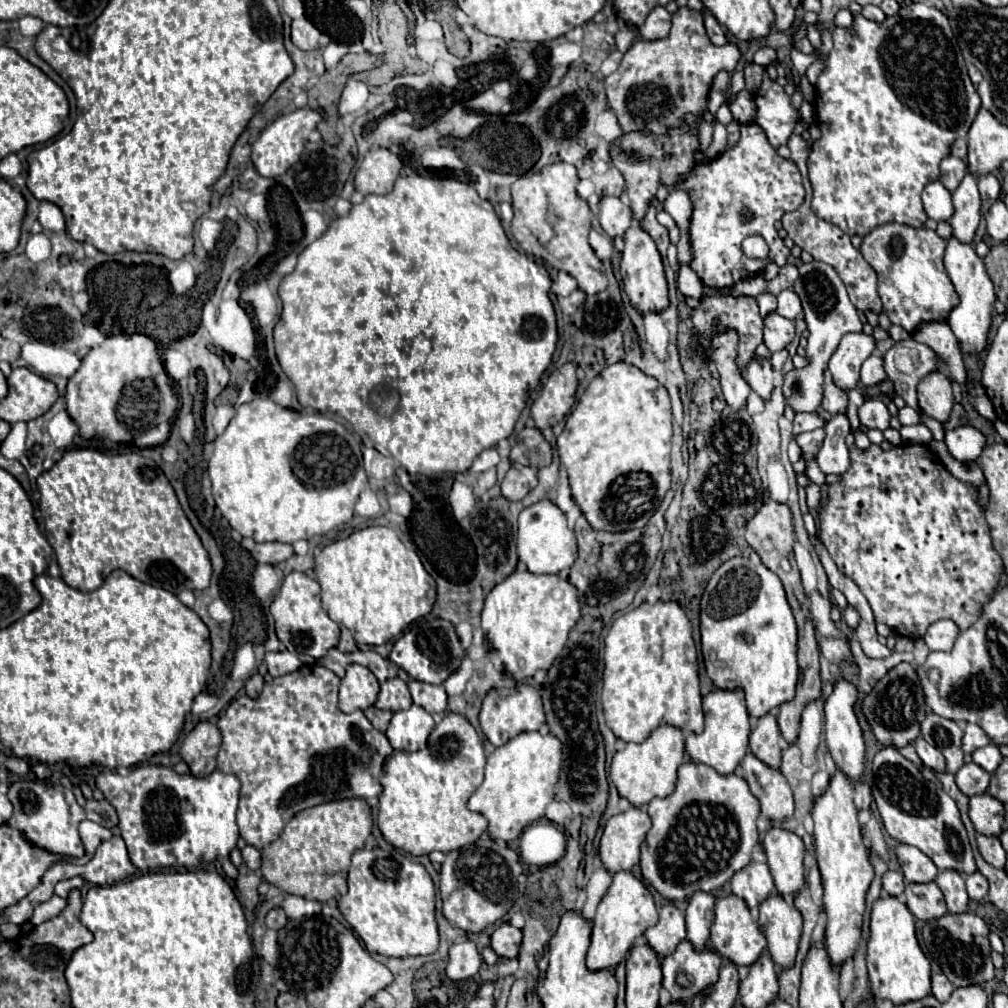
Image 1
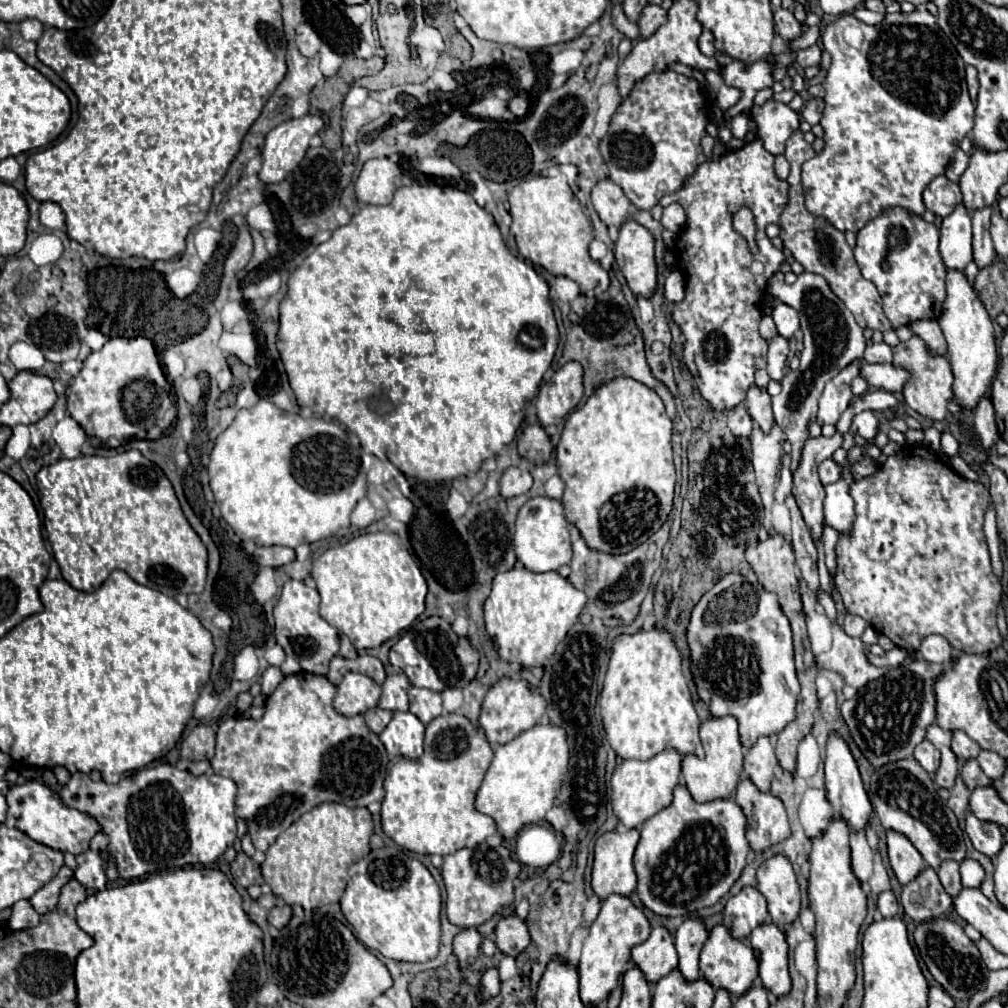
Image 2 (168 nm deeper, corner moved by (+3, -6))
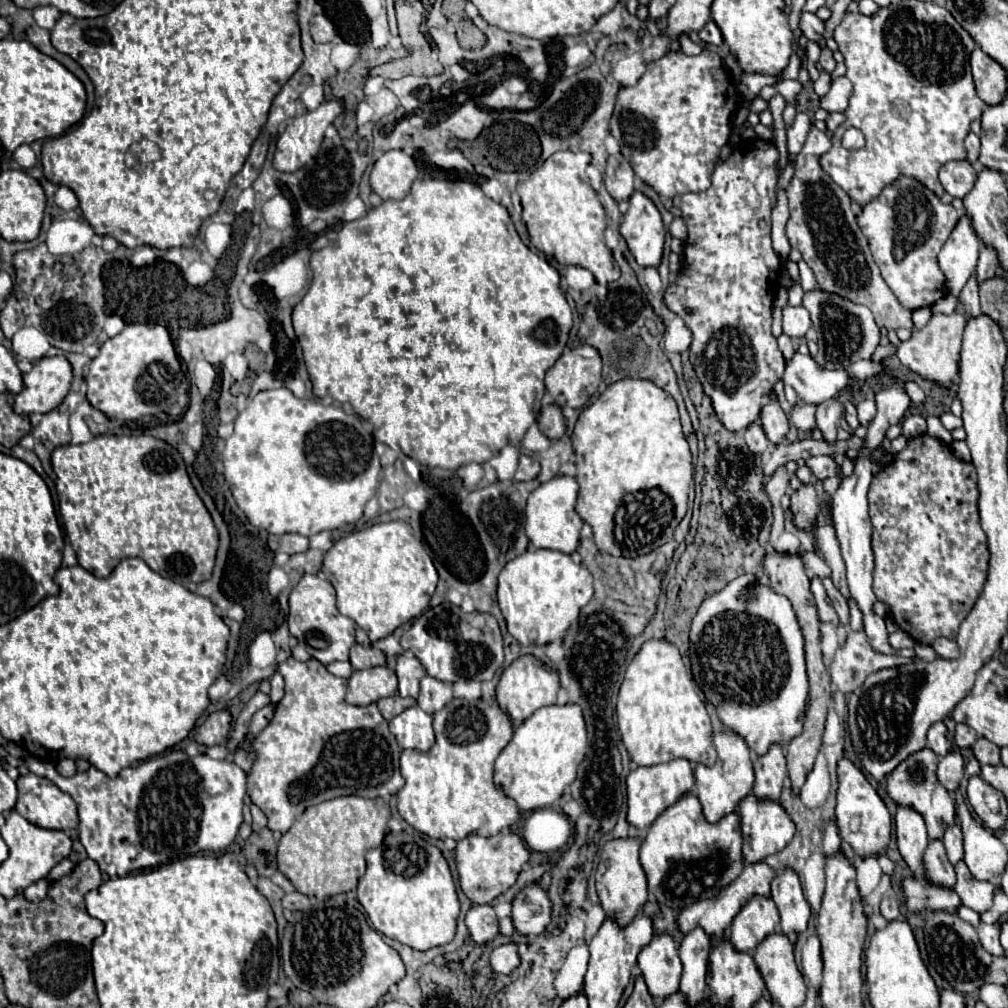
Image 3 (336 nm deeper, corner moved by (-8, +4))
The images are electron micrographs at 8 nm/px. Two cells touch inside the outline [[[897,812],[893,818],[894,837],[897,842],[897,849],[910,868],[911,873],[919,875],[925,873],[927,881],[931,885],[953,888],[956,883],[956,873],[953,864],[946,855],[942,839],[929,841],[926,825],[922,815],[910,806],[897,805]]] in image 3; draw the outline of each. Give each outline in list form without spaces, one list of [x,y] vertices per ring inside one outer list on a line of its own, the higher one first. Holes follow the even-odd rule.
[[[897,805],[897,812],[893,818],[894,837],[897,842],[897,849],[910,868],[911,873],[919,875],[923,871],[924,851],[928,847],[929,838],[922,815],[910,806]]]
[[[942,839],[931,840],[924,851],[923,873],[931,885],[953,888],[956,883],[956,873],[953,864],[946,855]]]

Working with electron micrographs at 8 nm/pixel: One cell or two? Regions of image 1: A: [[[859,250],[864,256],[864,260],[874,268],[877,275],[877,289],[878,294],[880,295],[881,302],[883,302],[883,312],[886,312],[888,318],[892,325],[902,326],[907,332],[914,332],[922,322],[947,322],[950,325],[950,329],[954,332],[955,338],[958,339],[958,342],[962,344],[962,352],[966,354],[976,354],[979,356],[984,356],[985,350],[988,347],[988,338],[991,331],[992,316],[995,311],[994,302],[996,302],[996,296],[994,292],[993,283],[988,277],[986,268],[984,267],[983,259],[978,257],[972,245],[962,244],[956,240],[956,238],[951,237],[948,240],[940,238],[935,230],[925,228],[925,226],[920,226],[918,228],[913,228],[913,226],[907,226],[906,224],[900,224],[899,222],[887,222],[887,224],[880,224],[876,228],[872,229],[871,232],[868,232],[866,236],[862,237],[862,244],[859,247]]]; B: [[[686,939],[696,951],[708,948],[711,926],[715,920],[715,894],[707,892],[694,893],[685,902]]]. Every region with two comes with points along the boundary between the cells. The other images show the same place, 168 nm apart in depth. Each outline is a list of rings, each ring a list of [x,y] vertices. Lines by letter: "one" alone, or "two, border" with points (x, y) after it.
A: two, border (947, 240), (942, 263), (955, 290), (957, 301), (949, 311), (945, 321)
B: one

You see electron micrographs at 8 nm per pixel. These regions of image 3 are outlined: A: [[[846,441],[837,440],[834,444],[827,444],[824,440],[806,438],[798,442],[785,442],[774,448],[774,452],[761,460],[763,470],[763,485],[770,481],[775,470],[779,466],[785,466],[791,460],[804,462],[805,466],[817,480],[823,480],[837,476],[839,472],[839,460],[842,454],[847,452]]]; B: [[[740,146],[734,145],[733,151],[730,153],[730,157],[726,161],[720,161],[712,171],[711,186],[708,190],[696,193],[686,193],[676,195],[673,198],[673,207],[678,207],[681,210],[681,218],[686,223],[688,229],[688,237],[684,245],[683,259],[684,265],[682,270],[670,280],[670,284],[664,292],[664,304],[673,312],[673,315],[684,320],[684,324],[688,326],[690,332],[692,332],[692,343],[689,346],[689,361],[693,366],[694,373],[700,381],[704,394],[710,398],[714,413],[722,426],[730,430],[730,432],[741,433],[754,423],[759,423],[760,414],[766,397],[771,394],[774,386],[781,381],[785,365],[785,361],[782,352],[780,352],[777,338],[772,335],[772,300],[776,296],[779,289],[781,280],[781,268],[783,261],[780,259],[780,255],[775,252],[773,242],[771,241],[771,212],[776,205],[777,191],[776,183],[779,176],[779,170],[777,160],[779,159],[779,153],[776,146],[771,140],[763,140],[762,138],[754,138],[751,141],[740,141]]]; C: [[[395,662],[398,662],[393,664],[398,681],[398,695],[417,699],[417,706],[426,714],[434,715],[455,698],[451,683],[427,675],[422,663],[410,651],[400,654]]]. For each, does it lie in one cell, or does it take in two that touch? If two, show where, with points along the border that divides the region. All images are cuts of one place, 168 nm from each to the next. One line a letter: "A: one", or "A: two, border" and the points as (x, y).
A: two, border (838, 460), (830, 454), (817, 454), (810, 455), (803, 461)
B: one
C: two, border (427, 675), (419, 682), (417, 699)

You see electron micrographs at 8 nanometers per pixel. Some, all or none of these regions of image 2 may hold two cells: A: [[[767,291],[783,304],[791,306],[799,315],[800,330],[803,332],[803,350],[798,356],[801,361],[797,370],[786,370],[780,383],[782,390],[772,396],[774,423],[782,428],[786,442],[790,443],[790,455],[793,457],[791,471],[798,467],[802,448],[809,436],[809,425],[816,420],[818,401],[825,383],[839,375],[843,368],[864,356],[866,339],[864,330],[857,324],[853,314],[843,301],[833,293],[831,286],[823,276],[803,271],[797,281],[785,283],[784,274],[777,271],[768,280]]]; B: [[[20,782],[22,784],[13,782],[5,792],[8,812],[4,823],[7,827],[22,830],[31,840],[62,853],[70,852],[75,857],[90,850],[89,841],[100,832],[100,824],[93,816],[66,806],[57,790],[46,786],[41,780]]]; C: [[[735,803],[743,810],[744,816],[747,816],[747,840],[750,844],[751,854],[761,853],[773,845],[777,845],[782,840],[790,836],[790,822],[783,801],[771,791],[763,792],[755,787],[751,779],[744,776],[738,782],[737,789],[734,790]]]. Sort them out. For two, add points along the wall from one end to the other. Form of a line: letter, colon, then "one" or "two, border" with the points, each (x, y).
A: one
B: one
C: one

